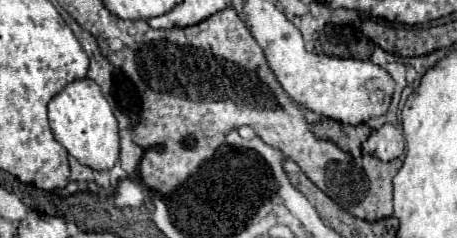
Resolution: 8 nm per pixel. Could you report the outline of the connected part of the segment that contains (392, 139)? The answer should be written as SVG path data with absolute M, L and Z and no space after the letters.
M385 123L381 129L369 135L369 139L365 141L365 151L381 161L397 159L405 151L405 137L399 127Z

